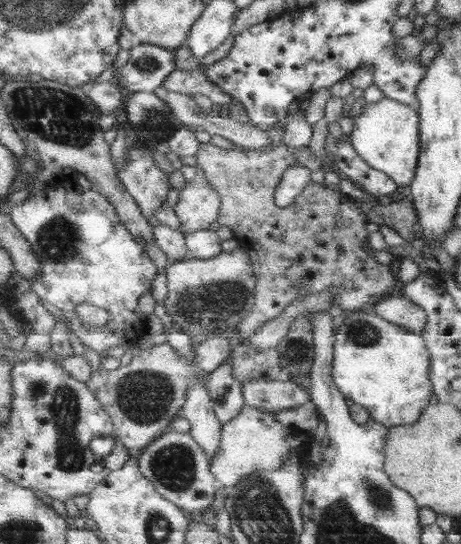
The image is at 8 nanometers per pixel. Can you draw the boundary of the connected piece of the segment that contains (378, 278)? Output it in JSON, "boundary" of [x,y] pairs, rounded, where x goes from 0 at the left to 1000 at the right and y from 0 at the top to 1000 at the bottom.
{"boundary":[[[627,219],[577,241],[588,265],[570,276],[525,276],[516,268],[501,276],[482,276],[464,265],[449,263],[436,265],[427,294],[430,305],[443,314],[443,327],[458,335],[460,344],[482,362],[484,379],[475,414],[497,417],[518,454],[544,469],[557,507],[560,528],[551,566],[516,599],[523,621],[531,625],[512,629],[505,643],[503,688],[523,706],[547,699],[623,700],[627,697],[607,673],[610,649],[603,640],[564,642],[555,634],[542,634],[538,625],[547,614],[555,614],[564,599],[607,581],[625,563],[651,550],[716,533],[720,540],[729,540],[725,561],[735,563],[746,575],[755,575],[798,568],[824,548],[868,539],[859,483],[824,485],[811,474],[811,465],[798,463],[794,445],[803,441],[803,426],[798,426],[796,393],[764,362],[746,357],[746,351],[722,349],[705,336],[672,333],[664,347],[642,362],[638,375],[618,382],[601,379],[597,357],[616,314],[649,298],[638,276],[616,263],[625,222]]]}

